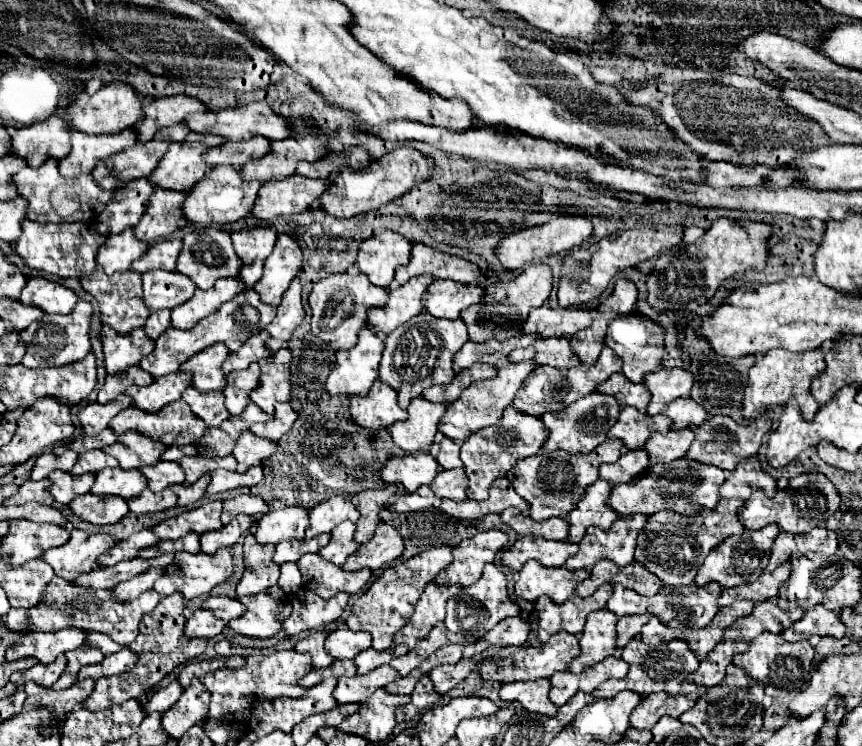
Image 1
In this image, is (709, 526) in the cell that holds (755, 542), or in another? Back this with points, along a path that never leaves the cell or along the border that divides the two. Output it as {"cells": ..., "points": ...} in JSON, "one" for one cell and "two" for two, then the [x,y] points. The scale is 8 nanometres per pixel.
{"cells":"two","points":[[694,582],[698,569],[704,564],[708,553],[716,545],[719,545],[724,539],[732,535],[741,535],[745,532]]}

